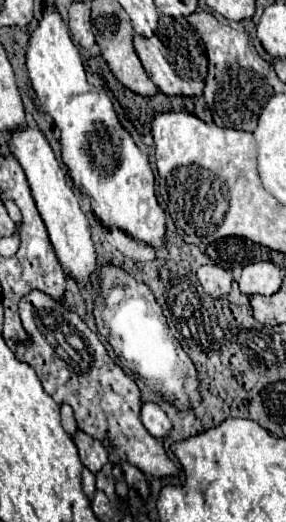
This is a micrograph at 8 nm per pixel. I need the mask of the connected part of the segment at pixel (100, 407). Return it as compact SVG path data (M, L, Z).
M37 289L19 301L19 315L31 341L29 345L17 343L17 359L35 369L43 389L57 403L69 403L73 407L77 427L99 439L107 447L109 455L129 461L143 473L153 477L177 475L177 467L165 453L163 445L141 423L139 387L107 355L97 333L93 333L77 313L69 311L65 303L55 301Z

